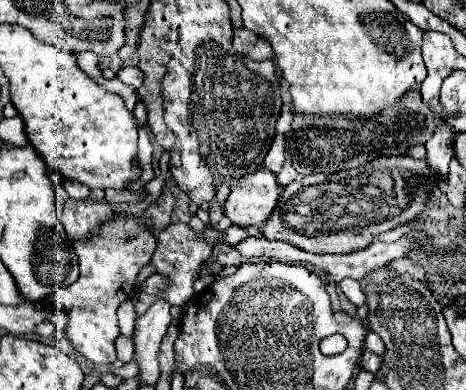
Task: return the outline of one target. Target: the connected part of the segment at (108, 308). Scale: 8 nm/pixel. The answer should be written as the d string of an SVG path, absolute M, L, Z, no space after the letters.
M118 214L114 222L100 226L90 242L74 242L80 278L70 286L58 288L52 294L50 302L56 310L68 316L66 336L70 338L72 346L88 360L96 364L112 364L116 360L114 340L120 334L116 308L136 294L134 280L142 266L146 266L152 258L154 248L156 236L150 230L142 228L138 218L126 214Z

